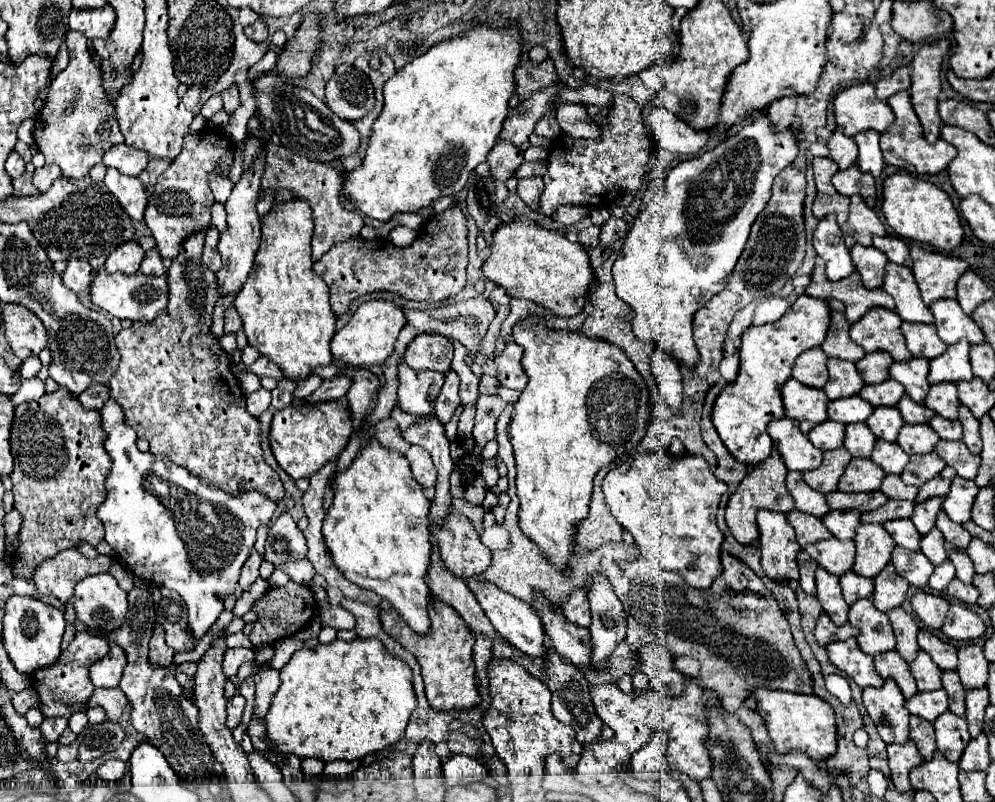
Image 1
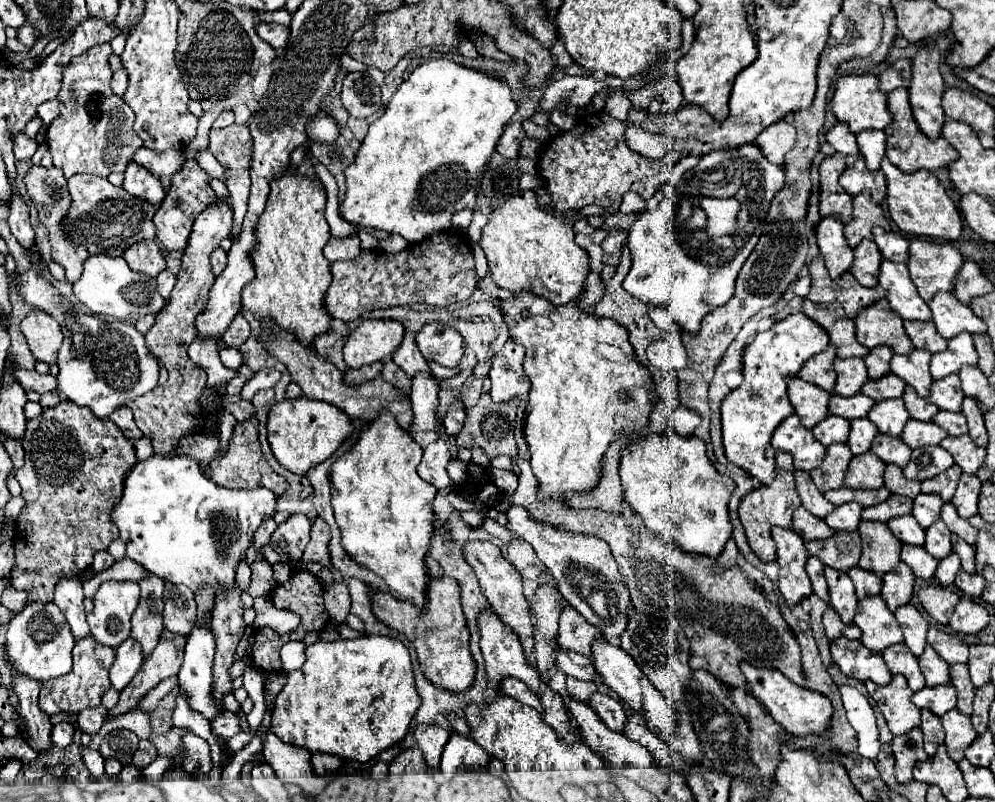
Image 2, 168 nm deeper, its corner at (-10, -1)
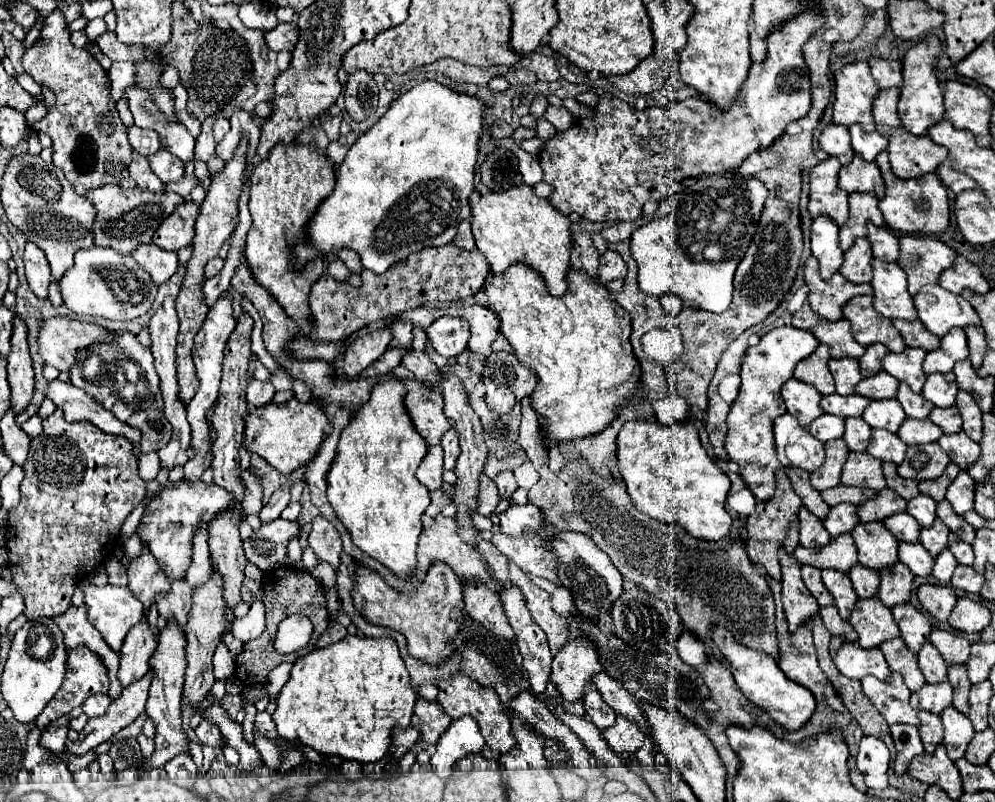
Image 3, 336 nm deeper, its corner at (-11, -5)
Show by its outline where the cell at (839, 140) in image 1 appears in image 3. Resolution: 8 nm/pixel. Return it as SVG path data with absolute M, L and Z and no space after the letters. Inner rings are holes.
M827 125L819 137L819 145L823 151L829 155L839 157L841 165L849 165L855 157L855 151L851 149L851 139L849 139L849 129L843 125Z

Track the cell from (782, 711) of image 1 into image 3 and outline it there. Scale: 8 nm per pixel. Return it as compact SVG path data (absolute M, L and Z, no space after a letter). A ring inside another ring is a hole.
M713 627L713 641L715 645L719 645L721 653L725 655L725 659L729 661L729 669L739 685L739 689L743 691L743 695L755 703L757 707L761 707L763 711L769 713L769 717L773 721L777 721L783 729L787 731L799 731L809 719L811 713L815 713L815 697L809 689L801 687L799 683L791 681L785 677L785 673L779 669L779 665L775 663L775 659L771 655L765 655L761 651L753 651L753 649L745 649L741 647L733 635L721 627Z

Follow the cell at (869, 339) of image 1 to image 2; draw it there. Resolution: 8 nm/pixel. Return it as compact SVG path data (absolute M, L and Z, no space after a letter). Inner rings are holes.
M880 299L858 311L854 323L856 323L856 339L868 349L888 345L894 349L894 353L900 355L906 355L914 349L910 337L906 337L902 319L894 315L890 305L886 305L886 299Z

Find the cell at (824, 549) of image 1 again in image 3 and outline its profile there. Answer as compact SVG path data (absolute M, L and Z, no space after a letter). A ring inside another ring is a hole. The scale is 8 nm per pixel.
M843 533L839 537L833 537L825 547L819 547L819 549L807 549L799 545L795 549L795 557L803 565L849 573L849 569L857 563L857 549L851 533Z

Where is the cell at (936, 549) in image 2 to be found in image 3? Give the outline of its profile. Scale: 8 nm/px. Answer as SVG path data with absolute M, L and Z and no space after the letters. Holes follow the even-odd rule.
M937 519L931 527L921 529L919 541L923 543L923 547L925 547L933 557L937 557L943 549L947 549L947 535L949 535L947 525L945 525L941 519Z

